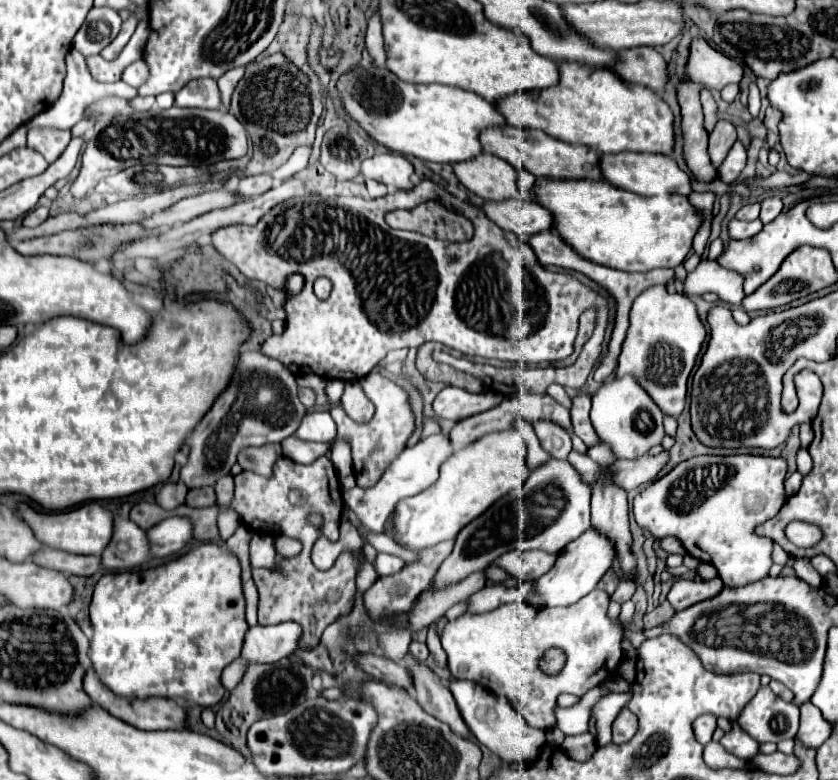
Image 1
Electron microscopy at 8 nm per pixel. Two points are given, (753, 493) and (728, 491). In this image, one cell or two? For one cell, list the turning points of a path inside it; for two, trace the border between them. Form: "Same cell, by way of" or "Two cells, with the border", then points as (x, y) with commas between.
Same cell, by way of (741, 492)

